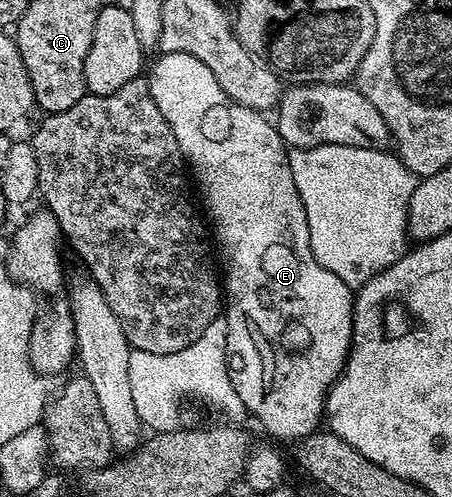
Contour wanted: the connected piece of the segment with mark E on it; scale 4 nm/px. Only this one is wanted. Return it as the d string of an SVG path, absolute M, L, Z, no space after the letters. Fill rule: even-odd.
M186 52L161 53L160 59L147 71L148 87L150 94L154 96L154 102L166 116L166 124L174 132L174 140L178 140L180 153L184 155L189 173L193 181L200 186L204 193L203 209L208 209L207 217L210 219L210 230L214 235L214 242L218 251L220 264L222 267L222 278L224 281L224 300L226 306L226 317L228 320L228 335L226 336L226 352L228 353L228 375L230 380L236 384L236 391L242 400L245 408L250 408L250 414L257 418L268 430L288 430L292 440L304 438L307 434L317 433L319 424L322 422L322 415L326 410L326 399L329 390L332 389L333 382L340 377L344 371L344 363L348 360L348 348L352 345L352 308L354 305L353 287L347 286L334 272L326 272L318 260L314 260L312 249L310 248L310 228L308 227L308 217L306 208L298 196L298 188L294 184L294 176L290 172L288 163L289 147L280 136L279 130L271 121L268 122L263 113L258 110L251 110L242 104L238 104L226 92L222 92L222 84L214 80L214 72L198 60L198 56L190 56Z

